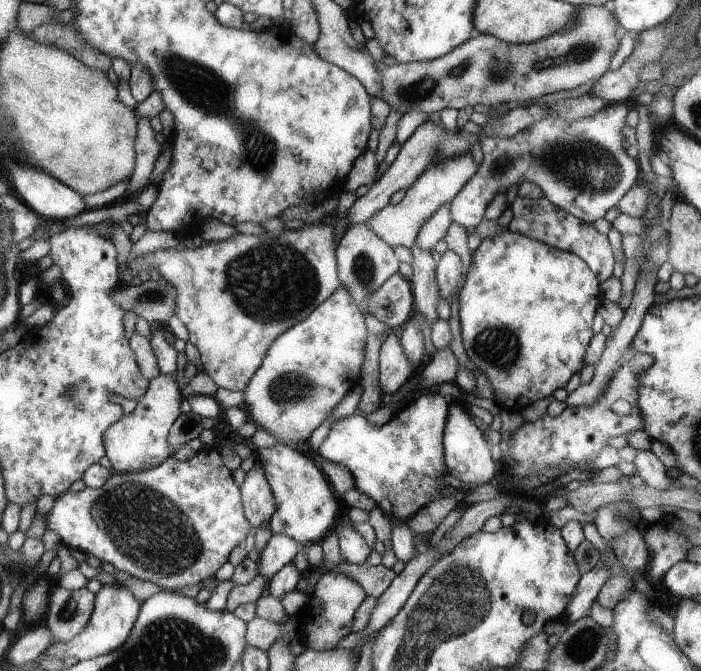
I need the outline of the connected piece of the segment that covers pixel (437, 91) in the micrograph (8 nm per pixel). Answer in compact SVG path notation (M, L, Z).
M580 5L580 18L572 30L560 30L558 34L542 38L532 44L512 45L496 36L475 34L468 42L452 49L443 57L424 62L410 62L381 66L384 74L384 101L402 114L408 112L440 112L444 108L462 110L466 106L484 104L494 106L508 102L526 102L560 90L572 90L578 86L598 81L609 71L610 59L619 49L621 38L626 31L611 11L610 5Z

